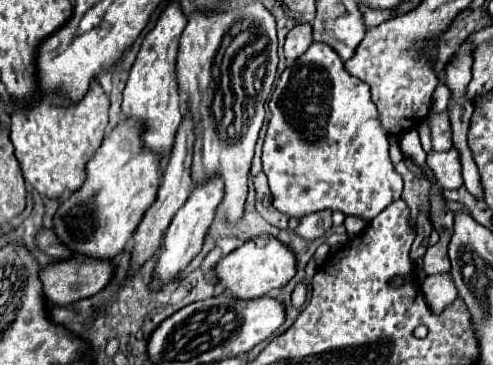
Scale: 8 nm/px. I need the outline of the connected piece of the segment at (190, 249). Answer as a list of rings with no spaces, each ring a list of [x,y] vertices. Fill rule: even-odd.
[[[213,176],[205,182],[201,182],[197,188],[193,188],[189,200],[177,210],[177,214],[173,216],[173,222],[169,224],[169,230],[167,230],[163,246],[161,246],[161,256],[159,256],[159,262],[155,268],[153,288],[159,288],[161,284],[175,278],[177,272],[181,268],[185,268],[195,258],[195,254],[199,254],[203,240],[205,240],[205,234],[215,218],[215,210],[217,210],[221,200],[223,200],[223,180],[217,176]]]

